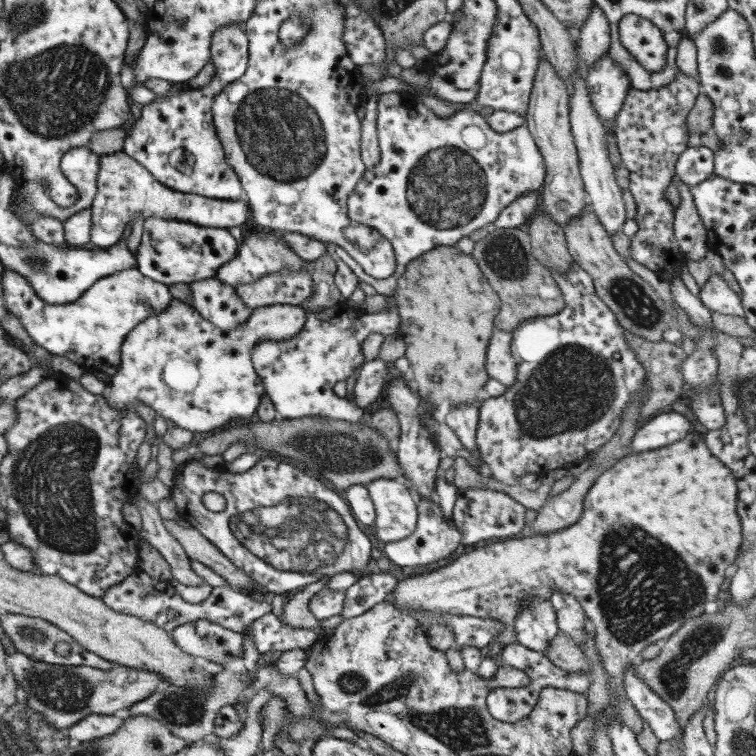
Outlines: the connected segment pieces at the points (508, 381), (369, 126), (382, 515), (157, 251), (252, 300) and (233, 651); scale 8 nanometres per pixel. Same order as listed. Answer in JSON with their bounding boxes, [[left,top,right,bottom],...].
[[485,328,517,388],[361,94,379,172],[365,480,417,546],[135,216,239,286],[233,268,311,310],[169,620,245,668]]

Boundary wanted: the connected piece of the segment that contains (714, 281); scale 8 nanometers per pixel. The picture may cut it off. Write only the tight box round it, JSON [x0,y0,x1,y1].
[697,274,745,318]

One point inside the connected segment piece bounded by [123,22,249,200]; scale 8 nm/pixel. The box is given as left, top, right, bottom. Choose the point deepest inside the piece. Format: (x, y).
(174, 139)

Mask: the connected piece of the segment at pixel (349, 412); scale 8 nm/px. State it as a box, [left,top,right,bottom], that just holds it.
[251,296,399,424]

